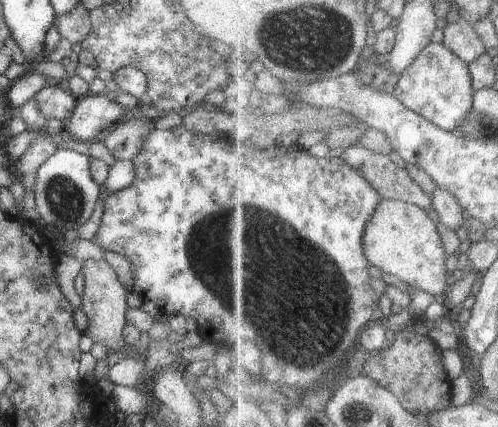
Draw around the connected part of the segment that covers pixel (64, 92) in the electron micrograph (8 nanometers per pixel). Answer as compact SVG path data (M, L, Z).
M65 85L44 86L36 92L34 100L40 108L40 112L47 119L56 119L65 123L70 120L70 114L76 106L76 99Z

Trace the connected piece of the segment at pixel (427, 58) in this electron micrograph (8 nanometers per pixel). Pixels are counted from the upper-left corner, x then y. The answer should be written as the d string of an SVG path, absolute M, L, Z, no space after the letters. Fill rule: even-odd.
M443 40L441 43L429 44L418 60L402 74L396 95L414 112L422 113L422 116L438 126L457 133L475 108L477 90L470 63Z

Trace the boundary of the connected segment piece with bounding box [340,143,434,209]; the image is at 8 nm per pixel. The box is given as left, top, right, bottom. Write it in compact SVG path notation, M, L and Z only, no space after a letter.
M357 143L346 148L340 156L350 166L360 170L385 199L402 200L425 209L434 207L433 195L430 196L410 176L408 169L398 166L389 155Z

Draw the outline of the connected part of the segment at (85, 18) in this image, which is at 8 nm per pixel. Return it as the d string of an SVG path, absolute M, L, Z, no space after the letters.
M81 1L74 6L74 10L70 10L68 14L56 15L54 20L54 28L57 29L61 38L67 39L72 44L82 42L90 28L92 22L90 20L89 11Z

